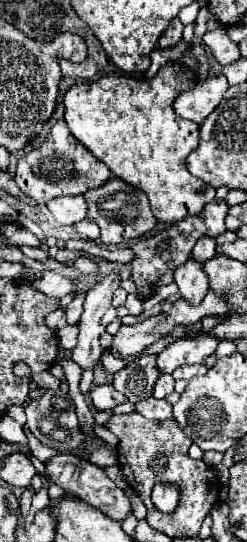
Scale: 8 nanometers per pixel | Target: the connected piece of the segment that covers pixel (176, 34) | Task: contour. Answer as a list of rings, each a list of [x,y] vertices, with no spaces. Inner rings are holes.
[[[178,17],[172,19],[172,21],[170,21],[170,27],[162,33],[162,37],[160,37],[160,41],[158,41],[158,47],[160,47],[160,49],[166,49],[166,47],[176,45],[176,43],[182,39],[182,29],[184,29],[184,25],[180,23],[180,19],[178,19]]]

